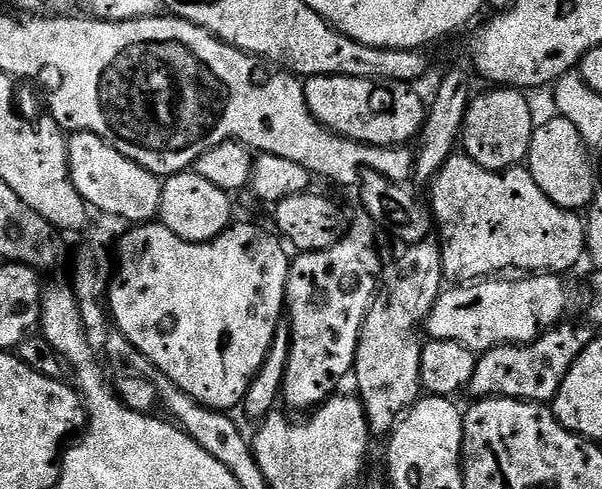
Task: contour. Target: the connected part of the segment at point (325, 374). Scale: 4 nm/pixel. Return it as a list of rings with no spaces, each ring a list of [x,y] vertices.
[[[367,216],[360,217],[354,220],[353,227],[350,230],[348,227],[343,236],[338,238],[336,244],[329,250],[301,252],[289,263],[285,305],[287,325],[293,338],[281,393],[283,402],[286,402],[293,410],[309,412],[328,402],[338,393],[337,385],[345,377],[348,379],[354,369],[360,332],[383,277],[381,254],[377,251],[377,237],[379,237],[377,225]]]

